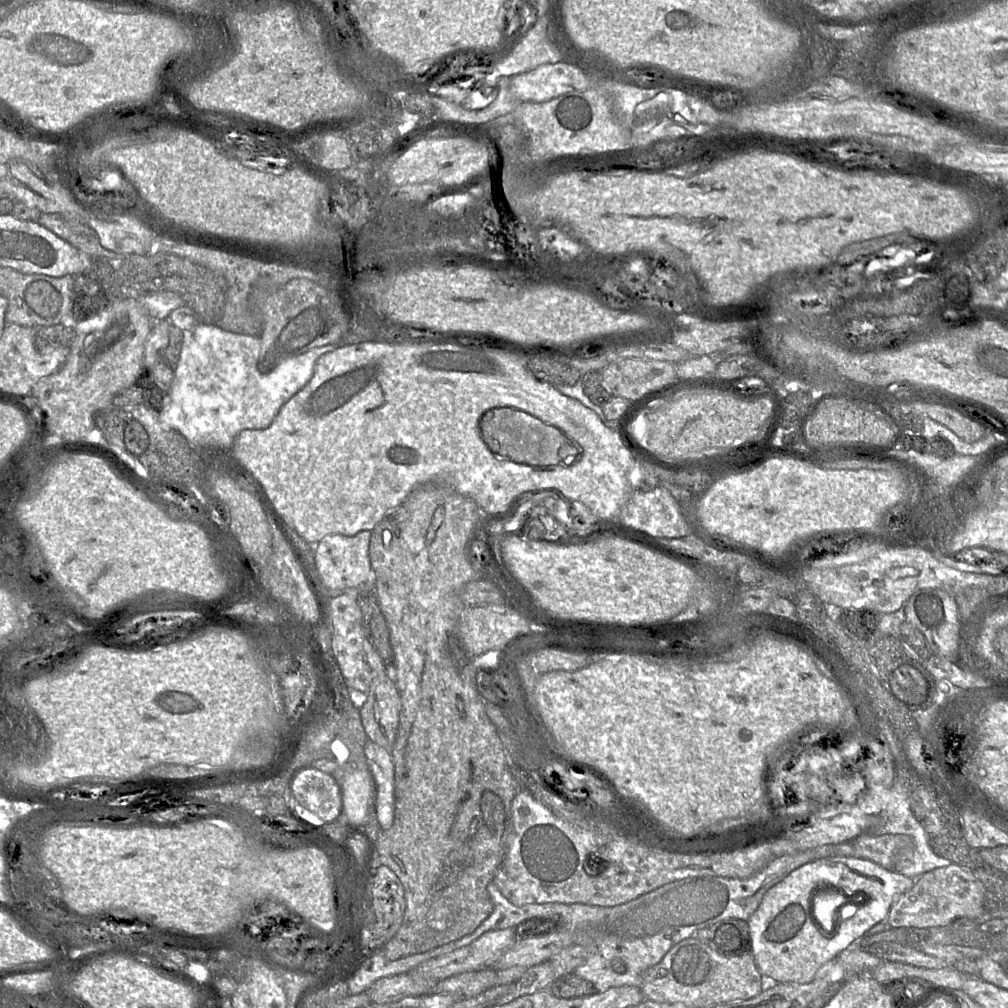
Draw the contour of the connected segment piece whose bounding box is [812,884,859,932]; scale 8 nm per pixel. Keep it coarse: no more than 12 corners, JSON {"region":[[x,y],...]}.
{"region":[[828,884],[813,897],[814,916],[832,932],[839,907],[855,904]]}

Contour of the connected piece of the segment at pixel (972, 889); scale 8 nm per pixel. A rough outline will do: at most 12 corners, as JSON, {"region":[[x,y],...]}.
{"region":[[952,863],[915,879],[889,927],[984,919],[985,887]]}

